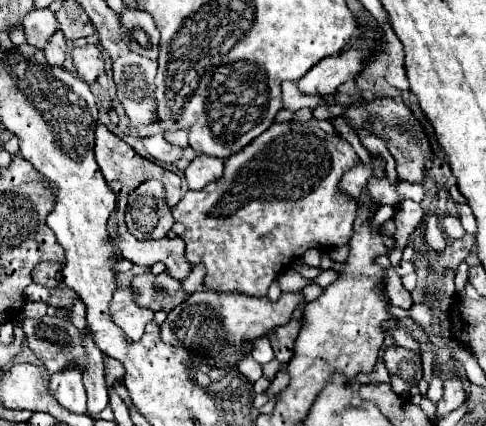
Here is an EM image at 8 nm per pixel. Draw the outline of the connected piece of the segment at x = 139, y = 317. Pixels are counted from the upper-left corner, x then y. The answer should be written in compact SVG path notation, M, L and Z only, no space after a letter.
M118 289L112 297L110 303L110 313L116 325L120 325L126 335L134 341L138 341L138 337L142 337L144 327L148 321L154 319L154 311L140 307L136 303L136 293L134 289Z

